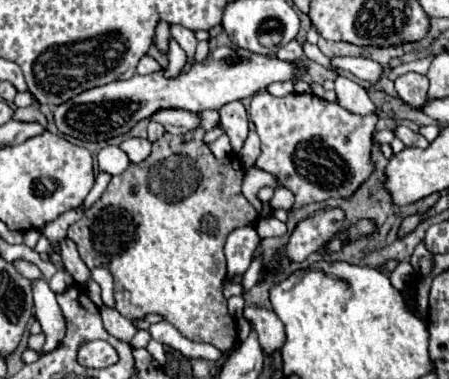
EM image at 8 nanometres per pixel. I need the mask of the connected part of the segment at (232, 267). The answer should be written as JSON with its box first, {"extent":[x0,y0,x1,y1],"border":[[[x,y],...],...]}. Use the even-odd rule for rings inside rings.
{"extent":[224,227,260,281],"border":[[[240,227],[228,235],[226,247],[224,247],[226,281],[230,281],[236,275],[242,275],[250,267],[250,261],[258,245],[260,245],[260,237],[254,227]]]}

